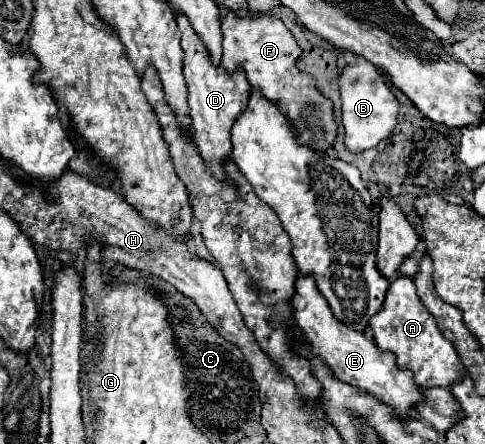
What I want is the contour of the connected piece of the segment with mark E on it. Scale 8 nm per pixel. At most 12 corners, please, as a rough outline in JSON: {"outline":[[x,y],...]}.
{"outline":[[298,276],[296,326],[336,378],[394,406],[422,398],[410,370],[342,326]]}

